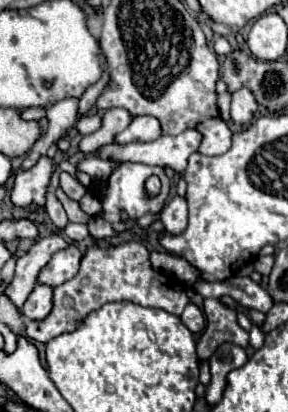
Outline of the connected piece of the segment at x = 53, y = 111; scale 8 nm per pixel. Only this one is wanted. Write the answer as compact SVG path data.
M67 98L67 100L61 100L61 102L47 108L49 130L45 132L45 136L41 136L35 142L31 152L23 158L23 164L21 164L19 170L29 170L31 166L35 166L37 160L47 152L47 148L51 144L55 144L57 140L61 140L65 136L65 132L75 126L75 122L77 122L77 102L79 100L75 100L75 98Z

